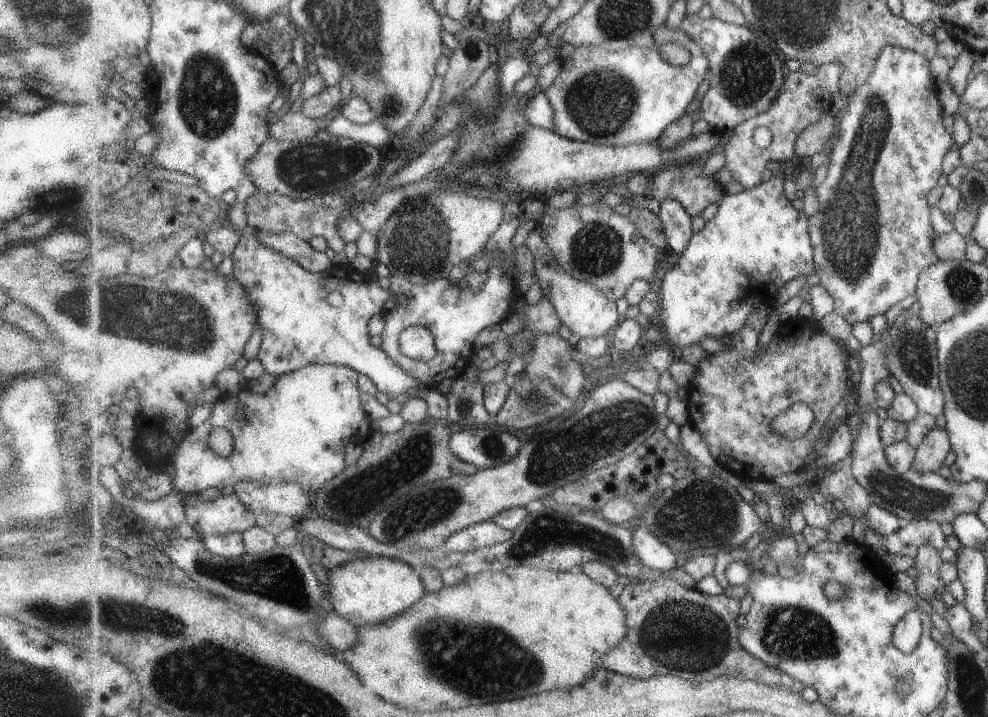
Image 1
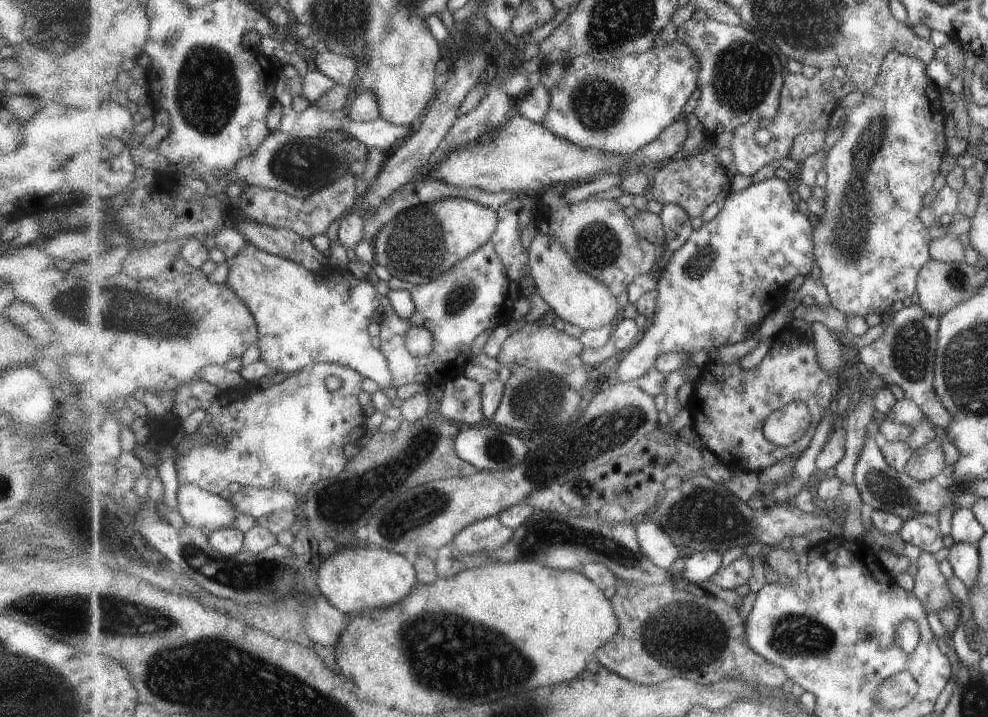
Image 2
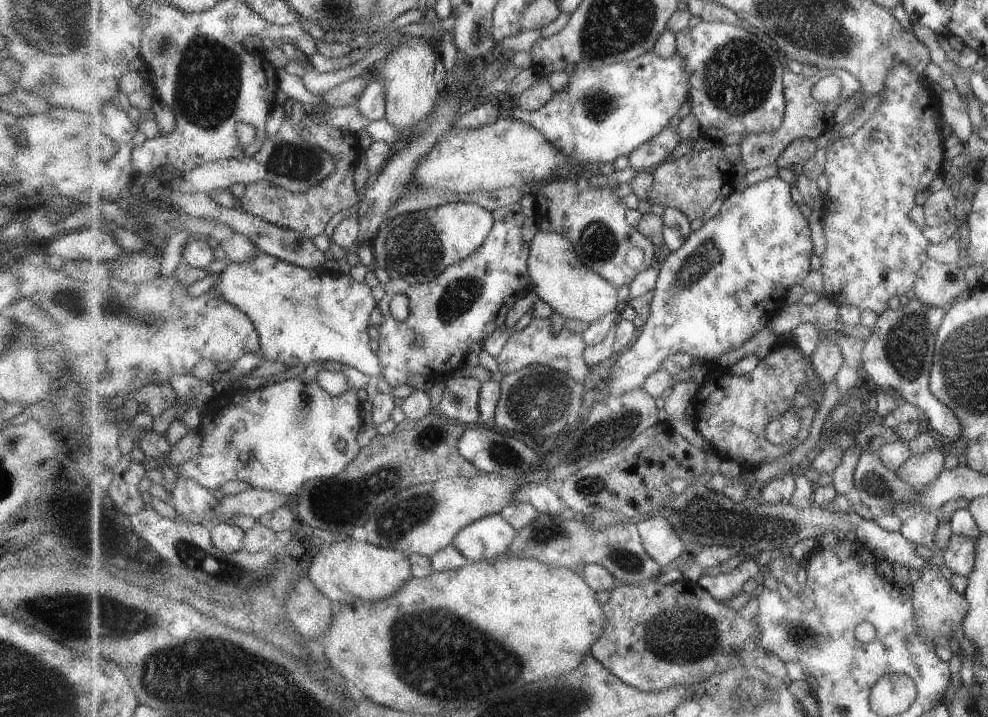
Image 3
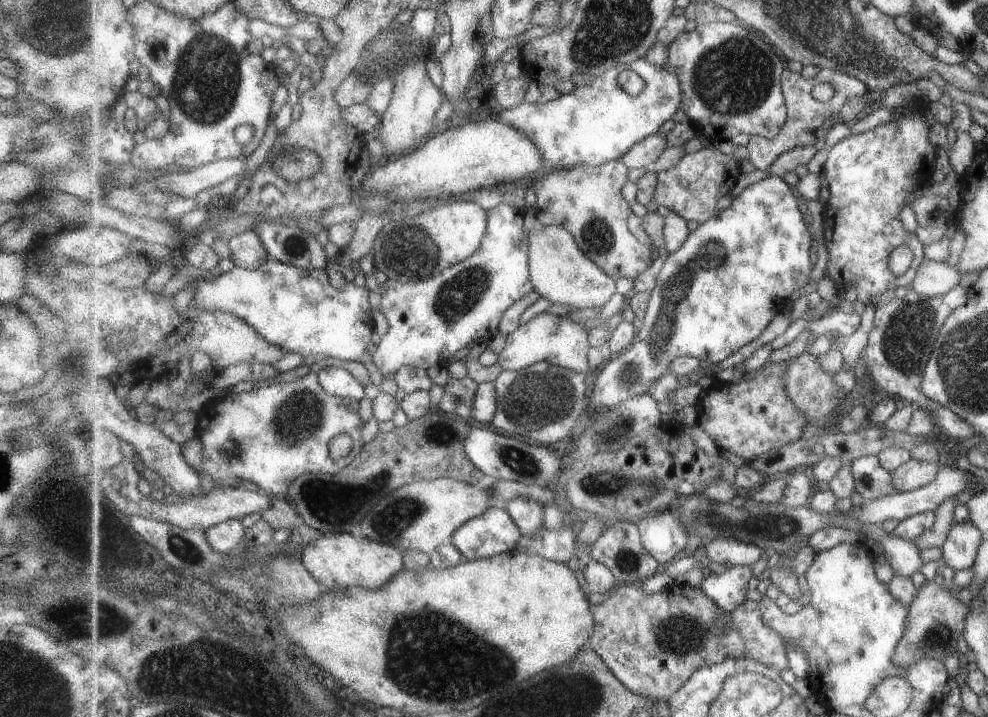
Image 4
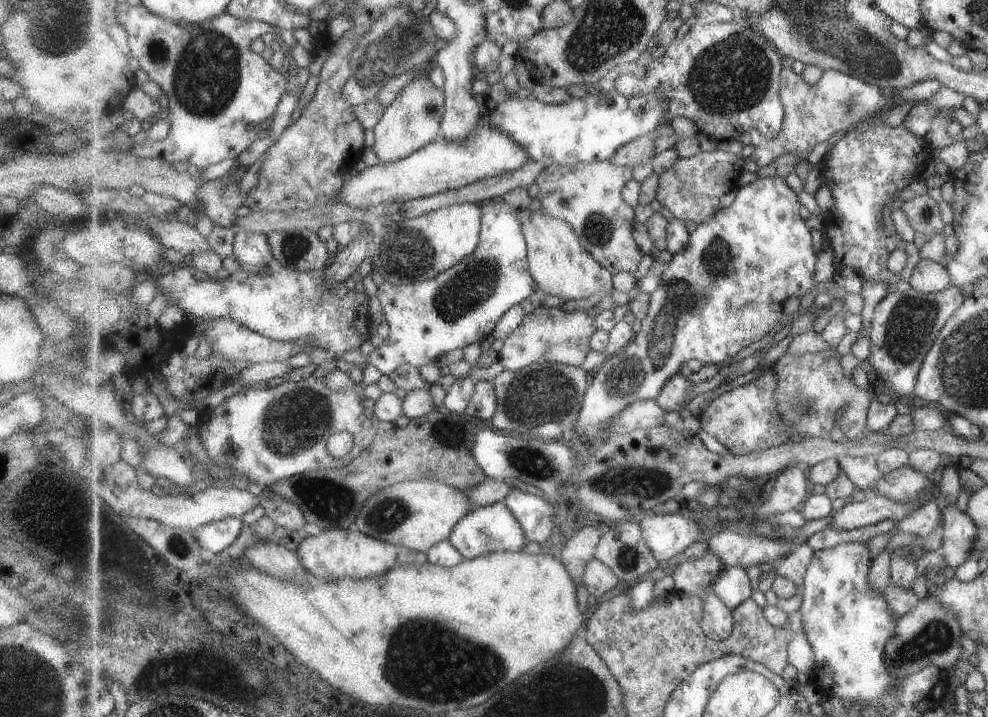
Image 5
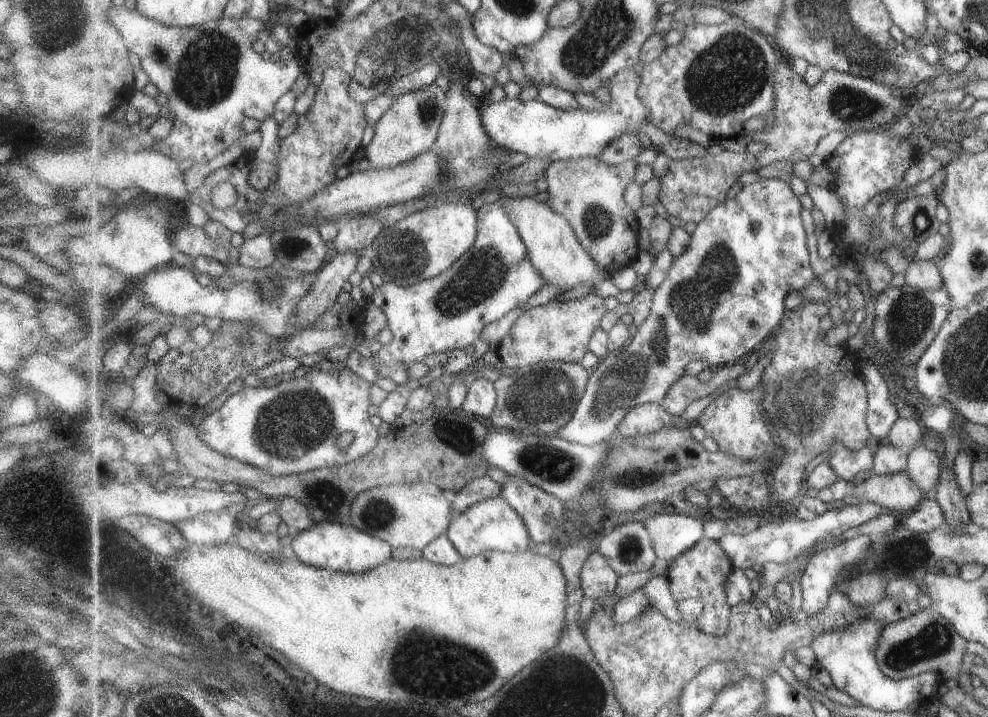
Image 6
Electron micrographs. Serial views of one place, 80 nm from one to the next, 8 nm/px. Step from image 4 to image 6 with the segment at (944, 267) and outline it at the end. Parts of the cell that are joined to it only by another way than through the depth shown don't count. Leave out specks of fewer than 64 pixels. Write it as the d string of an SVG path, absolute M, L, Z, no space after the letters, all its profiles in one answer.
M921 259L913 261L906 270L905 282L920 291L934 291L944 286L938 261Z

